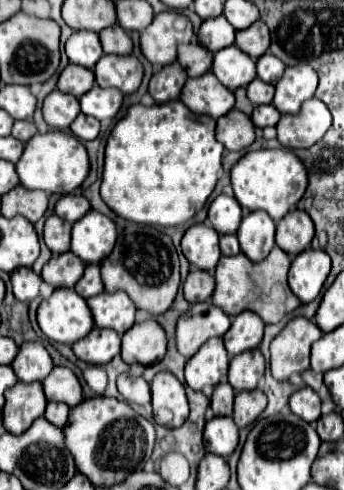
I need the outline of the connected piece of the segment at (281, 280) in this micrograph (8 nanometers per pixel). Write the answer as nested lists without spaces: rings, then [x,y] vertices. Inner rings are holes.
[[[221,235],[221,253],[237,255],[237,257],[219,259],[219,265],[215,269],[217,287],[215,287],[211,301],[213,301],[213,305],[221,307],[229,317],[239,315],[241,311],[249,309],[249,311],[257,313],[265,323],[279,323],[287,313],[291,313],[293,309],[297,309],[301,305],[301,301],[291,293],[291,289],[287,285],[287,271],[289,271],[291,261],[289,261],[287,253],[281,251],[279,247],[273,247],[273,251],[261,263],[253,263],[241,253],[239,241],[235,235]],[[255,265],[257,265],[257,271],[251,271],[251,267],[255,267]]]

